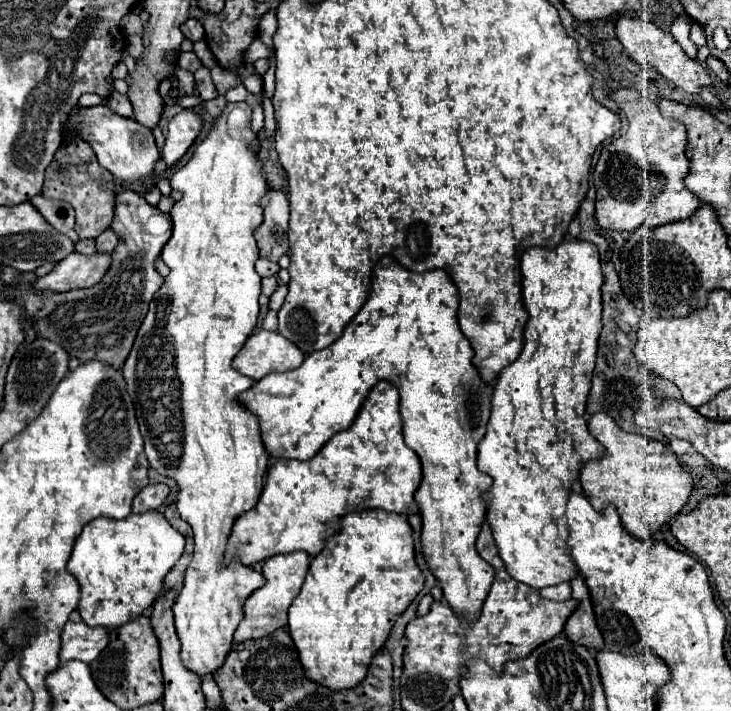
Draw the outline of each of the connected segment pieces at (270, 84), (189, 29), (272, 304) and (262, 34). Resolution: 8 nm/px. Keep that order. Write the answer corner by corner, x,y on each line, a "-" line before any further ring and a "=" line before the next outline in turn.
274,53
270,56
269,62
270,62
269,70
262,76
262,78
265,95
269,99
272,99
275,91
275,70
276,70
=
193,18
183,24
183,34
185,34
185,38
189,38
191,42
197,42
197,40
203,40
203,38
205,38
203,26
201,26
197,20
193,20
=
279,284
277,290
269,298
269,308
271,310
279,310
281,304
283,304
283,300
285,300
285,294
287,294
287,286
285,284
=
270,10
266,12
259,23
258,30
259,30
259,38
260,40
270,48
273,48
273,35
275,34
278,28
278,22
276,18
275,10

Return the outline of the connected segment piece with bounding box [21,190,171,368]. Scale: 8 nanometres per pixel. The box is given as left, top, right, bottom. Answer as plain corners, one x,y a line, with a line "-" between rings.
123,190
115,196
115,216
111,222
111,230
119,236
119,242
113,250
113,264
105,272
105,276
101,278
99,284
95,284
93,288
87,288
87,290
71,290
71,292
63,292
63,294
51,292
45,296
41,296
35,290
23,290
21,300
25,304
27,314
33,318
33,328
39,338
61,344
69,352
69,356
77,358
81,364
95,358
107,366
121,368
131,352
135,334
139,330
139,324
143,322
143,316
147,314
149,302
151,302
153,294
159,290
159,286
163,284
163,276
157,274
153,262
161,254
167,240
171,238
171,216
159,212
137,192

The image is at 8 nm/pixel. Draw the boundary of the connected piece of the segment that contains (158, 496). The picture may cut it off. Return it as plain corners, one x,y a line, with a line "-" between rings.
149,484
147,488
143,488
135,496
133,512
141,514
141,512
149,512
149,510
159,510
167,496
169,496
169,486
167,484

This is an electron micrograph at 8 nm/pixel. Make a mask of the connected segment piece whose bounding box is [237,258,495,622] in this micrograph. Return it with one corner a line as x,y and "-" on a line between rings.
383,258
375,268
373,268
373,284
371,284
371,294
367,298
367,302
363,304
363,308
359,310
359,314
349,322
349,326
345,328
343,336
333,342
329,348
323,348
311,356
307,356
303,360
303,364
291,372
281,372
281,374
269,374
265,376
263,380
255,382
255,386
249,390
249,392
243,392
239,398
239,404
245,406
251,414
255,414
257,422
259,422
259,432
261,432
261,440
263,440
263,446
265,450
275,456
275,458
295,458
295,460
311,460
323,446
325,442
351,426
351,422
355,420
367,392
381,380
387,380
391,382
399,394
401,394
401,420
403,420
403,434
405,434
405,444
417,452
421,464
423,464
423,482
417,490
417,504
419,504
419,512
421,512
421,518
423,518
423,530
421,530
421,544
423,544
423,554
427,558
427,564
429,564
429,570
435,574
435,578
441,582
441,588
443,588
443,594
445,594
445,600
447,604
455,610
457,616
461,616
463,620
469,620
469,622
475,622
481,614
481,606
489,594
489,588
495,580
495,570
491,568
491,564
487,564
475,550
475,540
481,532
481,526
485,522
485,514
487,514
487,504
483,502
483,492
491,486
491,476
483,474
477,470
477,444
481,442
481,438
485,436
485,426
489,422
489,412
491,412
491,394
493,394
493,386
487,386
477,368
473,366
471,358
473,358
473,348
469,344
469,340
465,338
465,334
461,332
459,328
459,322
457,322
457,306
459,306
459,292
455,288
455,284
451,284
451,278
445,274
445,272
425,272
425,274
415,274
415,272
407,272
405,268
401,268
401,264
397,264
397,260
393,258

